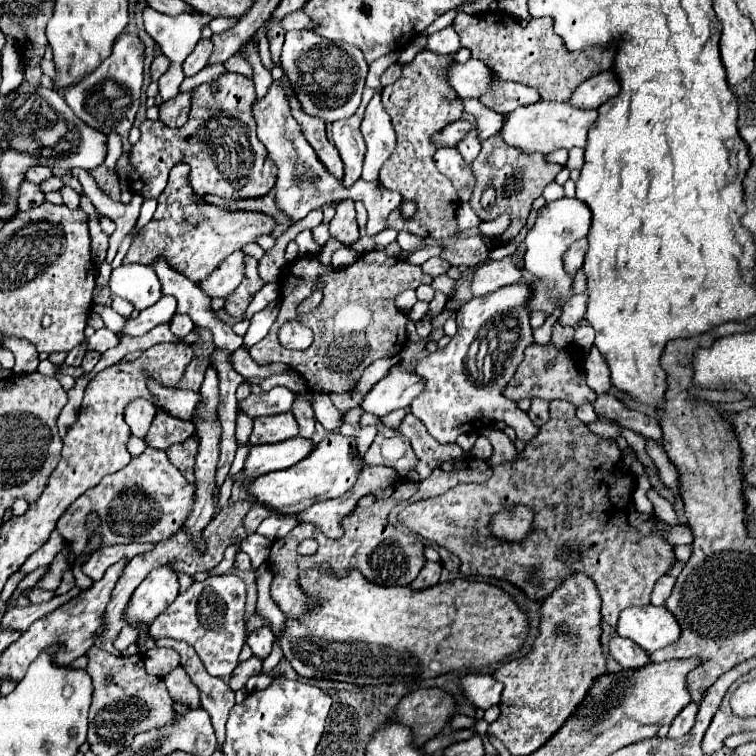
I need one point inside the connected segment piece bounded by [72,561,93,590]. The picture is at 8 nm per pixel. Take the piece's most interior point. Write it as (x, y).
(82, 581)

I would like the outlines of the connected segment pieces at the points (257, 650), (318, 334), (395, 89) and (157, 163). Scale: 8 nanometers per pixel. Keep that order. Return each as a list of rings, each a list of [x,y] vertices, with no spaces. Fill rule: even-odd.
[[[264,625],[264,627],[260,627],[260,629],[254,629],[254,631],[248,635],[246,643],[252,647],[252,651],[254,651],[256,657],[266,659],[266,657],[270,655],[272,643],[274,643],[272,627],[270,627],[270,625]]]
[[[370,251],[350,267],[332,271],[324,269],[318,257],[300,257],[282,273],[282,309],[276,325],[272,325],[270,333],[260,343],[250,347],[250,355],[258,365],[272,361],[292,365],[314,393],[348,393],[372,361],[392,357],[400,353],[402,345],[406,345],[408,319],[406,313],[394,305],[394,297],[404,289],[416,289],[416,285],[430,281],[432,277],[422,273],[418,265],[410,265],[400,257],[388,257],[384,251]],[[322,281],[324,299],[320,307],[302,319],[302,323],[314,333],[312,345],[304,351],[282,347],[278,341],[280,327],[294,321],[298,303],[306,299],[306,295],[310,295]]]
[[[432,51],[418,53],[414,61],[404,65],[404,77],[396,81],[396,85],[388,85],[382,89],[382,105],[392,119],[396,131],[396,149],[380,169],[380,183],[390,189],[398,191],[404,201],[416,203],[416,213],[408,221],[400,221],[400,209],[392,211],[392,221],[386,221],[388,229],[396,231],[410,231],[420,237],[434,237],[440,245],[446,247],[442,259],[452,265],[478,265],[488,257],[488,247],[482,237],[468,237],[456,239],[456,209],[458,209],[458,195],[448,177],[444,177],[434,165],[434,151],[436,147],[430,143],[430,137],[446,127],[452,121],[462,117],[462,99],[456,97],[456,91],[448,83],[448,69],[454,63],[454,55],[438,55]]]
[[[224,73],[218,79],[204,83],[192,91],[192,109],[190,109],[190,119],[182,127],[166,127],[162,121],[150,121],[146,119],[140,125],[142,137],[140,141],[132,147],[132,163],[144,181],[144,189],[138,191],[142,193],[144,199],[148,197],[158,197],[168,181],[168,173],[172,169],[172,161],[184,161],[188,163],[190,169],[190,185],[198,195],[204,193],[216,193],[222,197],[260,197],[266,195],[276,181],[276,167],[266,161],[266,151],[264,145],[256,137],[256,123],[252,117],[252,101],[256,99],[254,85],[248,77],[240,73]]]

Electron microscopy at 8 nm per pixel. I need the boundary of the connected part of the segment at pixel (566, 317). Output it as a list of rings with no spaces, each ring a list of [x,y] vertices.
[[[584,293],[574,295],[572,301],[568,301],[568,305],[562,309],[558,323],[564,327],[580,323],[580,319],[584,319],[584,315],[586,315],[586,301],[588,301],[588,297]]]

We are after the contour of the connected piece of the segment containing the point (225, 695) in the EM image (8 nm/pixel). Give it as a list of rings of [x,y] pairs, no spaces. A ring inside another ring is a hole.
[[[160,639],[160,641],[156,641],[156,645],[170,647],[170,649],[178,651],[180,665],[186,669],[192,683],[200,689],[202,709],[206,709],[210,713],[218,743],[222,745],[222,741],[224,741],[224,725],[228,721],[230,709],[234,707],[234,691],[220,677],[212,677],[204,669],[200,657],[196,655],[196,651],[188,643],[176,641],[176,639]]]

